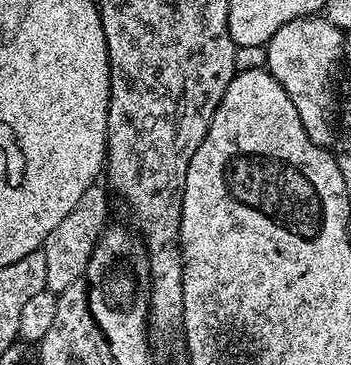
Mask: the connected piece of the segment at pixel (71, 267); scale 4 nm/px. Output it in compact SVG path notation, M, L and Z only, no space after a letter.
M97 184L86 188L82 194L82 200L74 206L70 216L46 236L43 244L43 252L46 256L46 290L52 294L60 294L70 284L81 281L87 275L90 256L98 244L98 240L103 236L108 218L108 198L110 194L103 185Z

